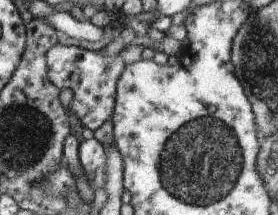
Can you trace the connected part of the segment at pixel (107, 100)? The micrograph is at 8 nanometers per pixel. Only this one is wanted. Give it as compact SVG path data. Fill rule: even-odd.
M57 43L50 48L47 56L51 82L61 90L73 90L72 109L80 116L86 128L94 131L101 128L109 118L113 119L118 98L118 82L126 67L115 51L108 50L105 57L98 51Z

